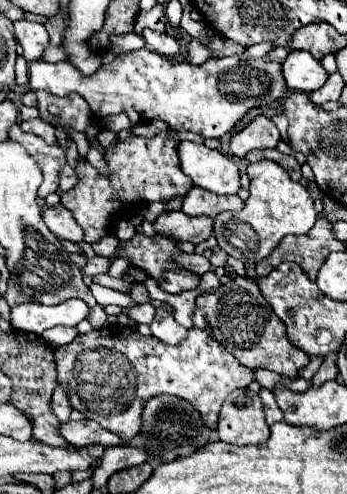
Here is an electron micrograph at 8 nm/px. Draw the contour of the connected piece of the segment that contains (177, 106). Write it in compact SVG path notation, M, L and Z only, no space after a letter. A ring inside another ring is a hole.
M148 46L118 56L92 76L80 74L72 64L68 64L68 60L56 64L36 60L30 64L28 78L32 90L48 90L56 96L78 92L100 118L126 112L132 120L132 128L138 122L160 118L178 132L190 130L204 138L220 138L232 132L252 108L268 106L274 100L284 98L288 92L282 76L282 62L270 60L268 56L230 56L192 66L186 62L170 62Z

